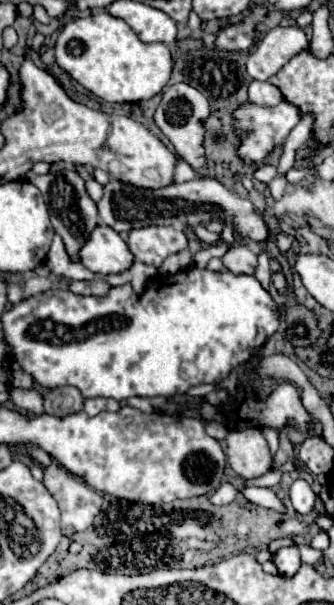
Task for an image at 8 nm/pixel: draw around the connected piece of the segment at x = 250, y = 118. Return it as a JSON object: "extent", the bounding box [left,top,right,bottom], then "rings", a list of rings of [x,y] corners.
{"extent":[234,100,302,164],"rings":[[[282,100],[274,108],[262,108],[262,106],[256,106],[256,104],[244,104],[234,112],[234,118],[236,118],[236,128],[242,132],[242,138],[244,138],[244,142],[240,146],[240,156],[246,158],[246,160],[252,160],[254,164],[258,164],[272,152],[274,146],[284,144],[286,136],[300,122],[302,114],[300,114],[300,110],[296,110],[296,106]]]}

